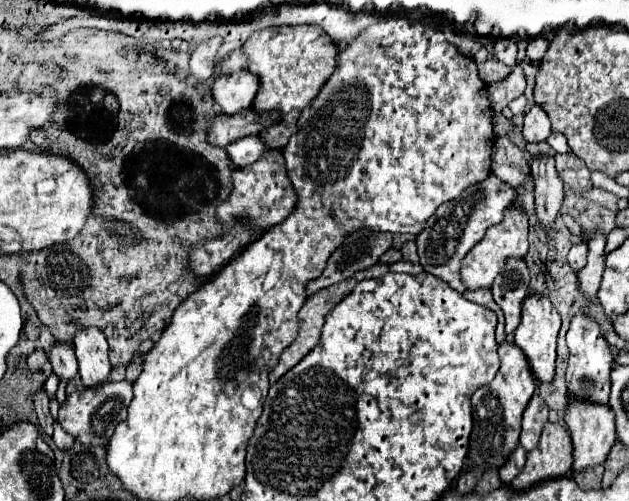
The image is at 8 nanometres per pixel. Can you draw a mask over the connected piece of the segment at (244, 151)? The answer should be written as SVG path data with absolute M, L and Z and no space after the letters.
M249 136L249 138L241 138L239 142L233 142L227 146L231 160L237 166L249 166L253 162L257 162L259 158L263 158L263 154L269 150L269 146L259 138L259 136Z

